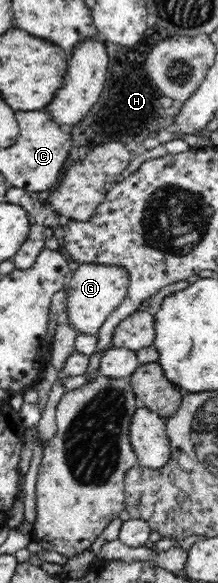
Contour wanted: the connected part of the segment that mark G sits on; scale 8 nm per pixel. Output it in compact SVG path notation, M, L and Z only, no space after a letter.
M79 264L67 285L67 307L64 320L77 332L96 335L111 312L122 304L127 295L129 274L119 266L107 264Z

